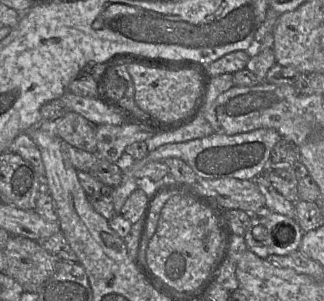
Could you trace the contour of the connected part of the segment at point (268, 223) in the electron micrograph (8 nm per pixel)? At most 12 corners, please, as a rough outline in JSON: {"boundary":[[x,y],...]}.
{"boundary":[[266,206],[251,214],[244,234],[262,259],[299,250],[295,218]]}

